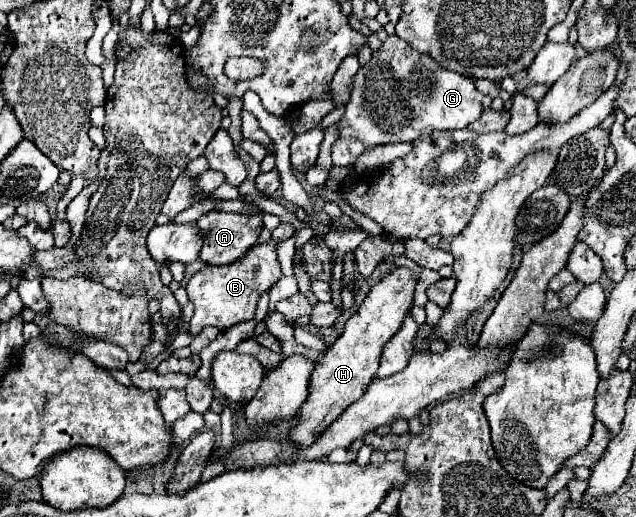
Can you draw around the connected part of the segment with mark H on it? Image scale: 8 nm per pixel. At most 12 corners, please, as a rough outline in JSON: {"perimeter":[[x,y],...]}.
{"perimeter":[[418,275],[374,283],[320,355],[300,423],[314,439],[376,377],[414,305]]}

